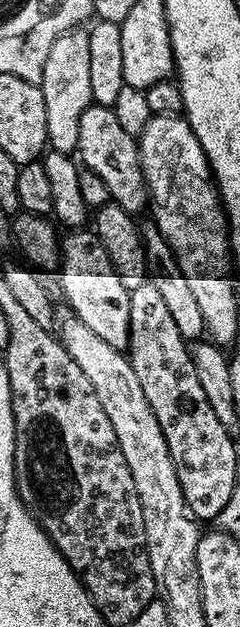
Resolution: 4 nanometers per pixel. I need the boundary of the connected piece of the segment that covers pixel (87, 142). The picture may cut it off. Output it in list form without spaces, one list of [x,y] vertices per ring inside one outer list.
[[[96,103],[87,107],[87,111],[83,113],[83,119],[79,121],[79,143],[76,152],[81,153],[80,164],[84,168],[95,171],[95,175],[99,175],[99,179],[103,179],[111,201],[119,203],[119,207],[123,207],[123,211],[134,215],[146,212],[149,192],[141,170],[137,138],[127,135],[127,131],[123,131],[119,119],[115,119],[113,108]]]

